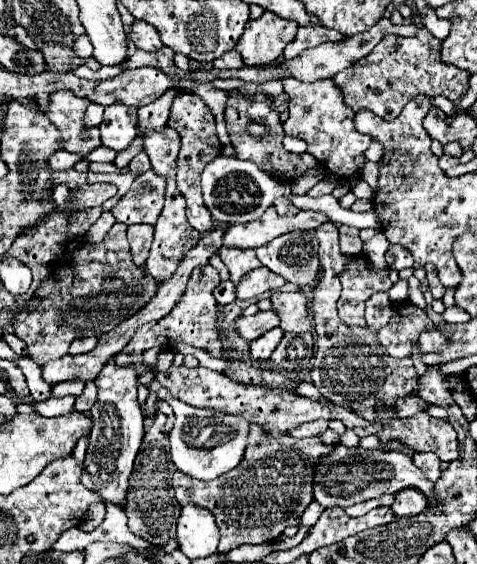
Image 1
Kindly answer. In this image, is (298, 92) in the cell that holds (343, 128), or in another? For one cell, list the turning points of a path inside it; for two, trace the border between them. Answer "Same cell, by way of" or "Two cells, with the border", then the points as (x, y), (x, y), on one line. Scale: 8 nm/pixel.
Same cell, by way of (342, 128), (323, 106)

